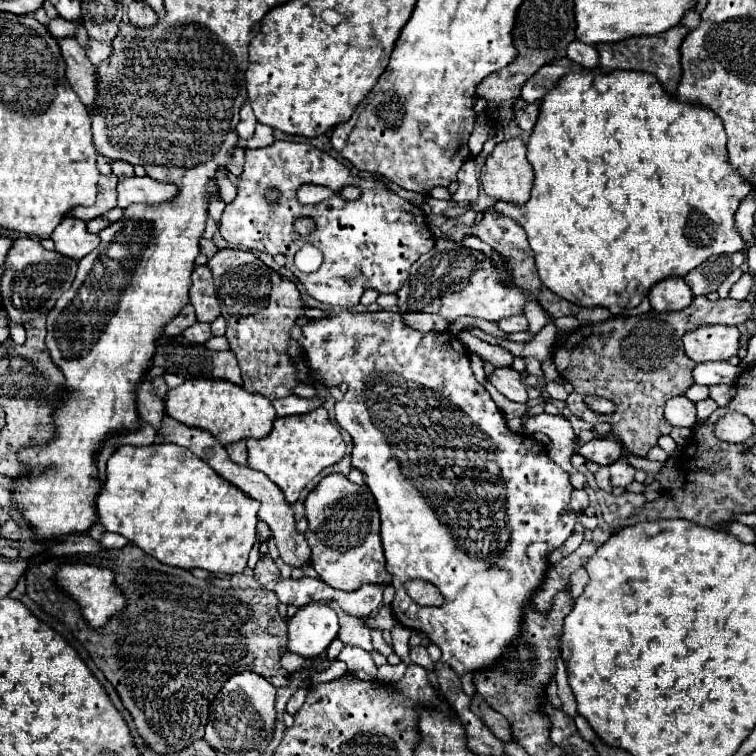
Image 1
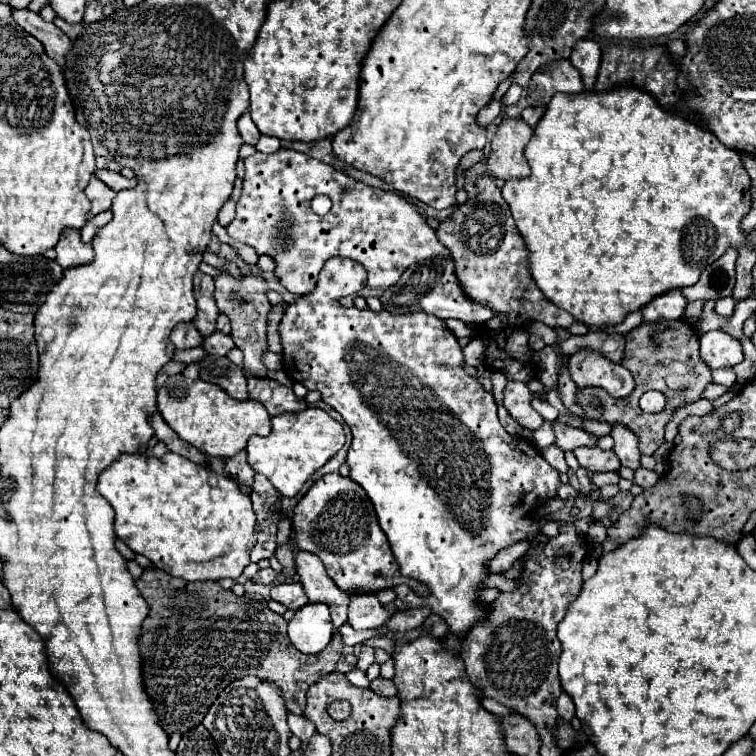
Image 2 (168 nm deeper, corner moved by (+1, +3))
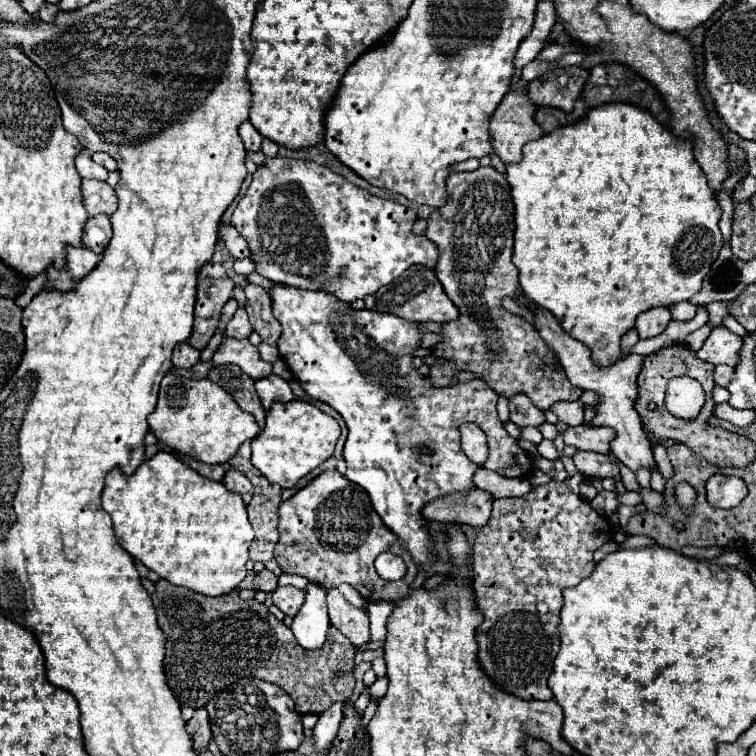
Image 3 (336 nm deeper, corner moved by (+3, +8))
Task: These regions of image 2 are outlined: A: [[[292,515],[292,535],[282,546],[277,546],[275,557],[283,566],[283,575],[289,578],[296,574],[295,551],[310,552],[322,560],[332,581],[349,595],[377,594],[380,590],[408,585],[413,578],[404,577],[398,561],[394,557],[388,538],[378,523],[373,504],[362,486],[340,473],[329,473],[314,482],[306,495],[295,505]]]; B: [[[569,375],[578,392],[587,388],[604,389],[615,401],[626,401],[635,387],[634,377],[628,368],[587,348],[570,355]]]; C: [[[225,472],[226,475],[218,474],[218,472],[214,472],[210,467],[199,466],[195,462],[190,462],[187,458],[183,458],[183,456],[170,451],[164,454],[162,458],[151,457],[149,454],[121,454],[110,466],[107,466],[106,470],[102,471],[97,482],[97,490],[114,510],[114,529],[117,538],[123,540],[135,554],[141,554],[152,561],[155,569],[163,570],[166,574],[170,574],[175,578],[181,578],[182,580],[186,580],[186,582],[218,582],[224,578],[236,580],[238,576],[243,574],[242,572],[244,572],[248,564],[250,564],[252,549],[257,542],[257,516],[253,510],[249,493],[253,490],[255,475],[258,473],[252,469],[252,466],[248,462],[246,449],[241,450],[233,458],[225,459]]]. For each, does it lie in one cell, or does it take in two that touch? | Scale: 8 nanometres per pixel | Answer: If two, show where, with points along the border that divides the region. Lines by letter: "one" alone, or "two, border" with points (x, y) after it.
A: one
B: one
C: two, border (226, 476), (232, 478), (248, 493)

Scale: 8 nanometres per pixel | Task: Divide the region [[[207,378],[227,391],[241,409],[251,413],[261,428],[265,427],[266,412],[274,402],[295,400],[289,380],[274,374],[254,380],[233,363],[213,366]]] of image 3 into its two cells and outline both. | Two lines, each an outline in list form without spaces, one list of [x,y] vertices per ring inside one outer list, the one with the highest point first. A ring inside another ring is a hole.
[[[229,363],[213,366],[207,378],[227,391],[241,409],[251,413],[261,428],[265,427],[267,411],[261,404],[260,396],[256,394],[254,379],[246,375],[239,365]]]
[[[270,374],[256,379],[254,387],[265,411],[269,411],[274,402],[289,403],[289,401],[295,400],[289,380],[282,379],[278,375]]]

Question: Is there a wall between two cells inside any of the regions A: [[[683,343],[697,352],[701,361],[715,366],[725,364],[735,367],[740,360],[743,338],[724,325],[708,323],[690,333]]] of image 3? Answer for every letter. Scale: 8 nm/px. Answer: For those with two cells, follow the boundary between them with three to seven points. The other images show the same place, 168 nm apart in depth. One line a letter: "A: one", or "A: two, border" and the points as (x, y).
A: two, border (714, 325), (705, 338), (697, 351)

